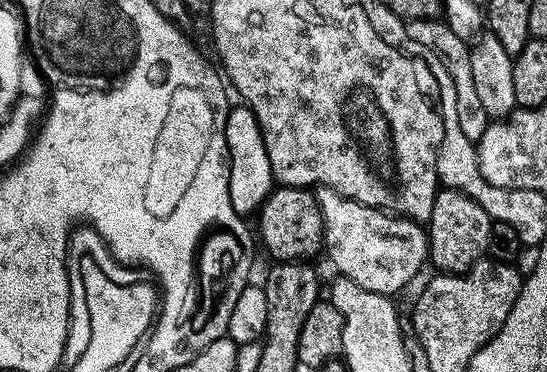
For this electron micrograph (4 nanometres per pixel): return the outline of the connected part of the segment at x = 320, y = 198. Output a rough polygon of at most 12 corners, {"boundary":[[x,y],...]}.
{"boundary":[[333,189],[315,200],[324,256],[394,295],[430,260],[418,222]]}

